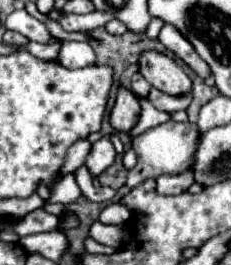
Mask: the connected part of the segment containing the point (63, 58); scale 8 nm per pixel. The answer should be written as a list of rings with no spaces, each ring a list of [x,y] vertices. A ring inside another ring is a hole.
[[[65,42],[57,62],[65,68],[85,68],[95,64],[95,52],[87,42]]]

